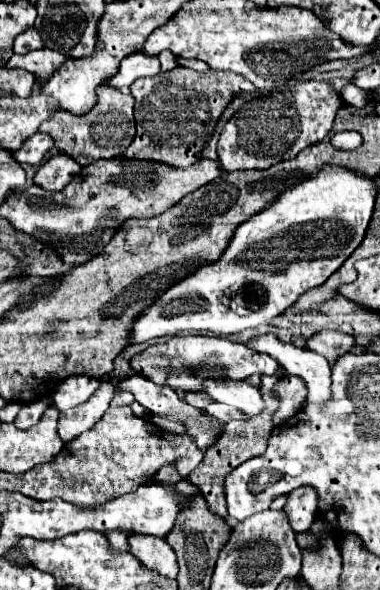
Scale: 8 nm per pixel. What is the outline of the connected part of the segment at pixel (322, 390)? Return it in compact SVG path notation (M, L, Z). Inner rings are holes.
M267 333L247 341L247 347L273 357L291 375L301 377L307 383L307 401L329 401L331 399L331 365L319 353L301 349L293 343L283 343L277 335Z

